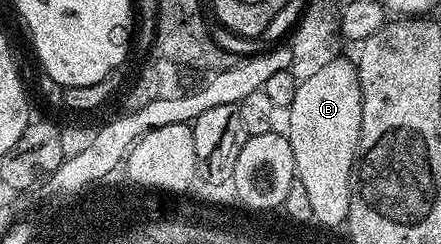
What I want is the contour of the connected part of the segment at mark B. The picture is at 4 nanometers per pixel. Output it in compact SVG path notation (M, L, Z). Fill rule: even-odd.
M340 55L302 80L287 110L291 155L297 168L295 177L303 181L314 212L313 221L321 225L344 226L349 220L353 164L363 123L363 99L356 64Z

